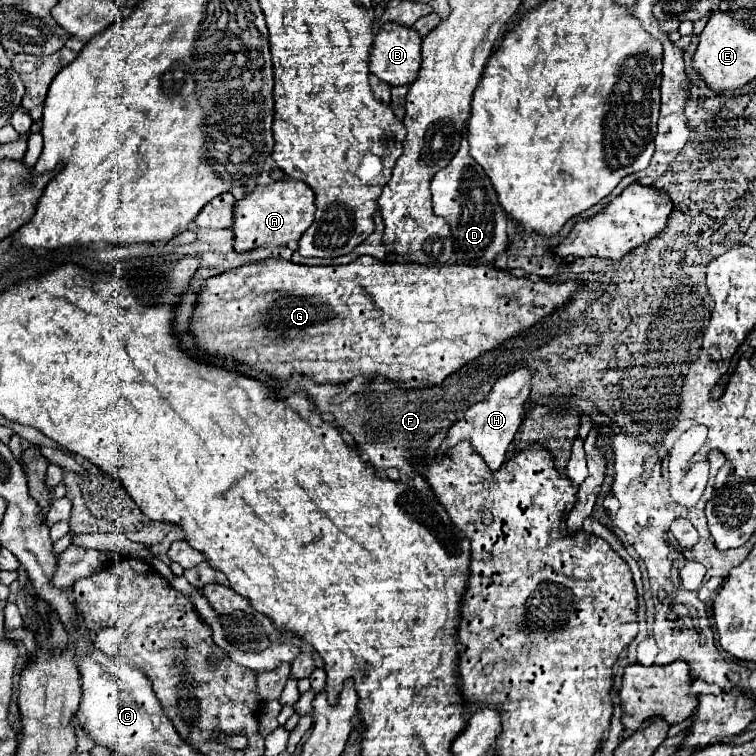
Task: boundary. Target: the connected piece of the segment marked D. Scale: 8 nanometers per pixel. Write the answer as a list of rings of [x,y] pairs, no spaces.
[[[463,136],[459,152],[453,156],[449,166],[439,170],[431,180],[433,210],[435,214],[447,218],[453,232],[453,246],[459,262],[469,266],[491,264],[497,254],[507,250],[507,214],[497,200],[497,192],[489,182],[489,176],[473,158],[469,158],[469,144]]]

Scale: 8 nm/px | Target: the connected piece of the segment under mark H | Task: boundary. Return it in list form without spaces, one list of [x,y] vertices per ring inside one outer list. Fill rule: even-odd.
[[[519,368],[519,370],[511,372],[511,374],[501,376],[493,384],[493,388],[485,396],[485,400],[473,404],[465,412],[465,416],[449,430],[441,450],[449,450],[459,440],[471,440],[473,448],[483,456],[487,466],[491,470],[499,470],[499,466],[507,458],[507,448],[513,442],[513,436],[515,436],[515,432],[517,432],[517,428],[519,428],[519,424],[523,420],[525,404],[527,404],[527,398],[531,394],[531,378],[533,378],[533,372],[529,368]]]

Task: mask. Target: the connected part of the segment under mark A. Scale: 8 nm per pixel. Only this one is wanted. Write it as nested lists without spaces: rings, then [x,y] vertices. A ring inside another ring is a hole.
[[[275,180],[265,186],[255,186],[245,198],[235,202],[233,210],[233,232],[235,250],[249,252],[261,244],[287,244],[299,240],[301,234],[311,226],[315,214],[315,196],[305,182],[299,180]]]

